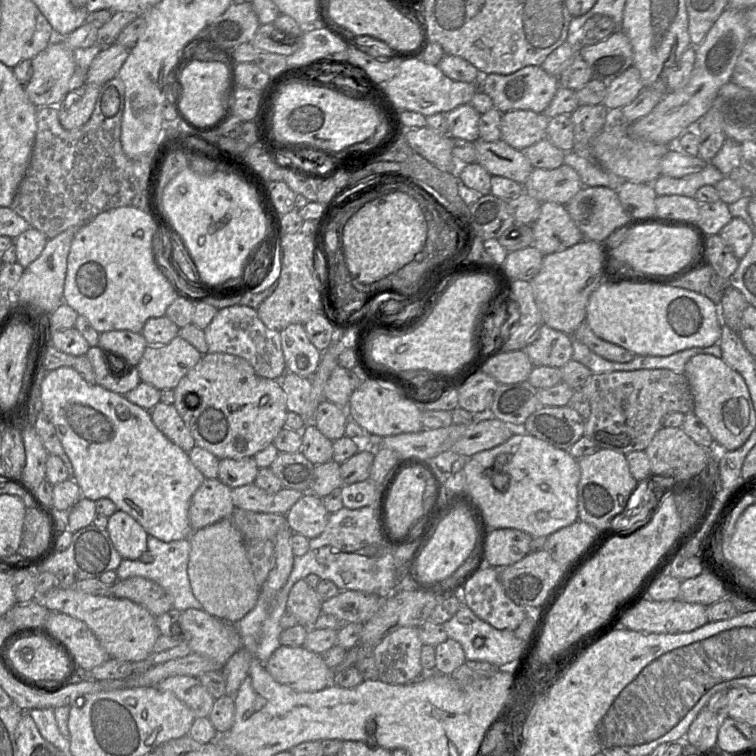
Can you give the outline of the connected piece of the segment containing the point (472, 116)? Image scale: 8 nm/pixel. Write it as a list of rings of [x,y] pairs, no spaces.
[[[463,104],[446,114],[449,135],[453,138],[474,142],[480,138],[479,120],[481,114],[470,104]]]

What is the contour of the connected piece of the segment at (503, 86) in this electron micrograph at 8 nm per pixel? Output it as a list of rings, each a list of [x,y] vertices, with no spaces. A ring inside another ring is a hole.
[[[526,66],[522,69],[507,75],[503,74],[487,74],[482,75],[479,82],[470,82],[470,83],[479,83],[479,89],[487,93],[494,102],[494,107],[500,110],[502,113],[511,111],[511,110],[531,110],[537,113],[542,113],[551,103],[559,85],[558,77],[550,75],[547,73],[541,66]]]

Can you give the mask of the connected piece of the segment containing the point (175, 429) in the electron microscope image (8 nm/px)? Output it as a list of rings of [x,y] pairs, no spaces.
[[[160,401],[150,410],[150,415],[155,426],[184,451],[189,452],[195,446],[194,438],[174,404]]]

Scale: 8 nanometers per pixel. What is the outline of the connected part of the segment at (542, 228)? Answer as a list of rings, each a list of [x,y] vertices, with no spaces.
[[[542,202],[540,215],[532,224],[533,244],[544,256],[560,252],[584,240],[565,205]]]

